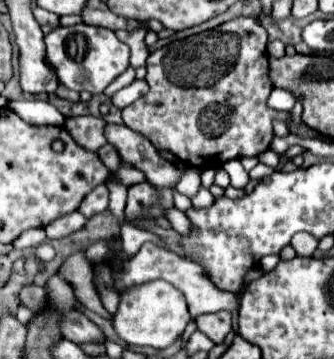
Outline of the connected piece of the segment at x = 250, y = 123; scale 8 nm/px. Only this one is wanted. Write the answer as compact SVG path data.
M241 16L241 18L235 18L235 20L231 20L231 22L221 24L221 26L215 28L215 30L207 30L207 32L201 32L201 34L197 34L197 36L189 36L189 38L185 38L185 40L175 40L175 42L171 42L171 44L167 44L167 46L155 50L155 52L151 52L151 56L149 56L149 60L147 60L147 78L145 78L147 84L149 84L149 92L147 92L143 98L135 100L131 106L127 106L127 108L123 110L123 124L125 124L127 128L131 128L131 130L137 130L137 132L143 134L147 140L151 140L157 150L167 150L167 152L171 152L173 156L177 156L183 164L195 166L195 168L219 168L219 166L223 166L225 162L235 160L235 158L259 156L261 152L265 152L265 150L269 148L269 144L271 144L271 140L273 140L271 122L277 118L277 120L289 124L289 112L277 112L277 110L271 110L271 108L265 104L265 100L269 98L269 92L273 90L273 88L271 88L271 82L269 82L269 78L267 78L267 50L265 50L265 46L267 46L267 32L265 32L265 28L259 26L257 20L253 20L253 18L243 18L243 16Z

